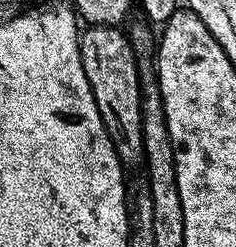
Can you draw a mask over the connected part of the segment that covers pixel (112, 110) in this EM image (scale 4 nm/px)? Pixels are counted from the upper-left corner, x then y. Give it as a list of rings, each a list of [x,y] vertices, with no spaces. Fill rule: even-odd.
[[[88,25],[80,35],[82,71],[90,79],[90,91],[94,91],[94,103],[98,103],[98,115],[106,127],[106,135],[125,167],[140,165],[144,159],[142,143],[142,71],[136,67],[138,58],[132,50],[125,30],[110,25]]]

